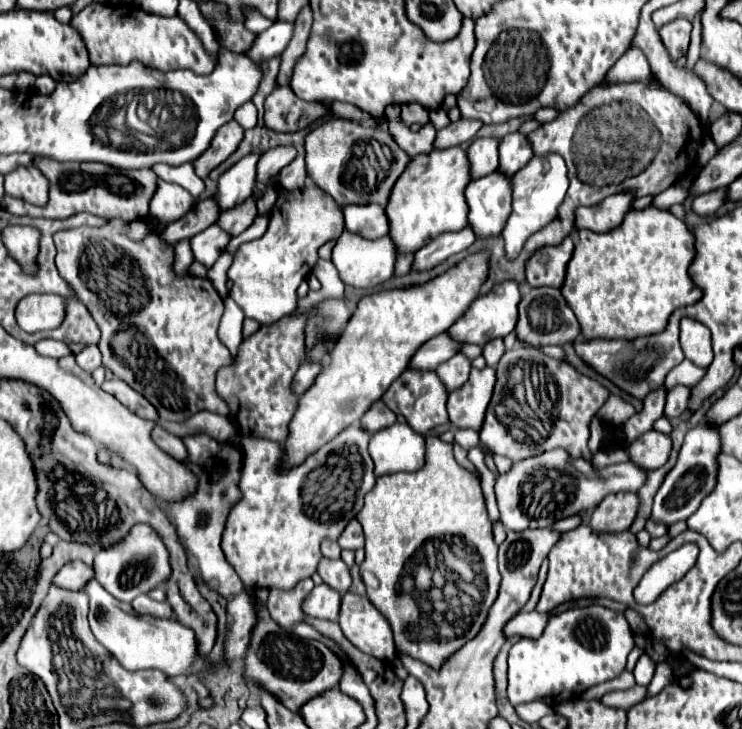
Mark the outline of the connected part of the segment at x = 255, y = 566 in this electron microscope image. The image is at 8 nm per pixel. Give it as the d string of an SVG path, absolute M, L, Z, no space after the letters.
M360 425L344 429L332 441L322 445L316 453L308 455L308 459L296 467L282 467L280 457L284 455L282 445L266 441L266 439L242 439L242 479L240 493L242 499L234 503L226 529L222 535L222 551L228 563L236 569L238 577L244 585L252 587L294 587L300 579L312 577L322 559L320 543L324 539L336 541L344 527L358 515L364 505L364 495L374 487L374 465L368 455L370 435L360 431Z

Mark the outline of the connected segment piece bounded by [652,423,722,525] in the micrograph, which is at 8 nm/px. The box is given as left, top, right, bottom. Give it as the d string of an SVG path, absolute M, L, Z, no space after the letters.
M700 423L694 429L690 429L688 435L684 437L684 445L680 449L678 463L666 475L662 487L658 489L658 493L654 497L652 519L662 521L666 525L672 525L676 521L686 521L700 507L702 499L712 493L712 489L716 485L718 455L720 453L722 453L722 443L720 443L718 425Z

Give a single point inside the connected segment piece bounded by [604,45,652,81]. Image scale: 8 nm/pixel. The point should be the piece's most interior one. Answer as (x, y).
(632, 66)

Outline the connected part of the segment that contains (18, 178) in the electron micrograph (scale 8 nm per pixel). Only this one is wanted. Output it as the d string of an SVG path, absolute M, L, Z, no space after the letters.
M34 165L14 169L12 173L6 175L4 183L6 183L6 193L12 197L29 200L38 206L44 206L48 201L48 179Z

